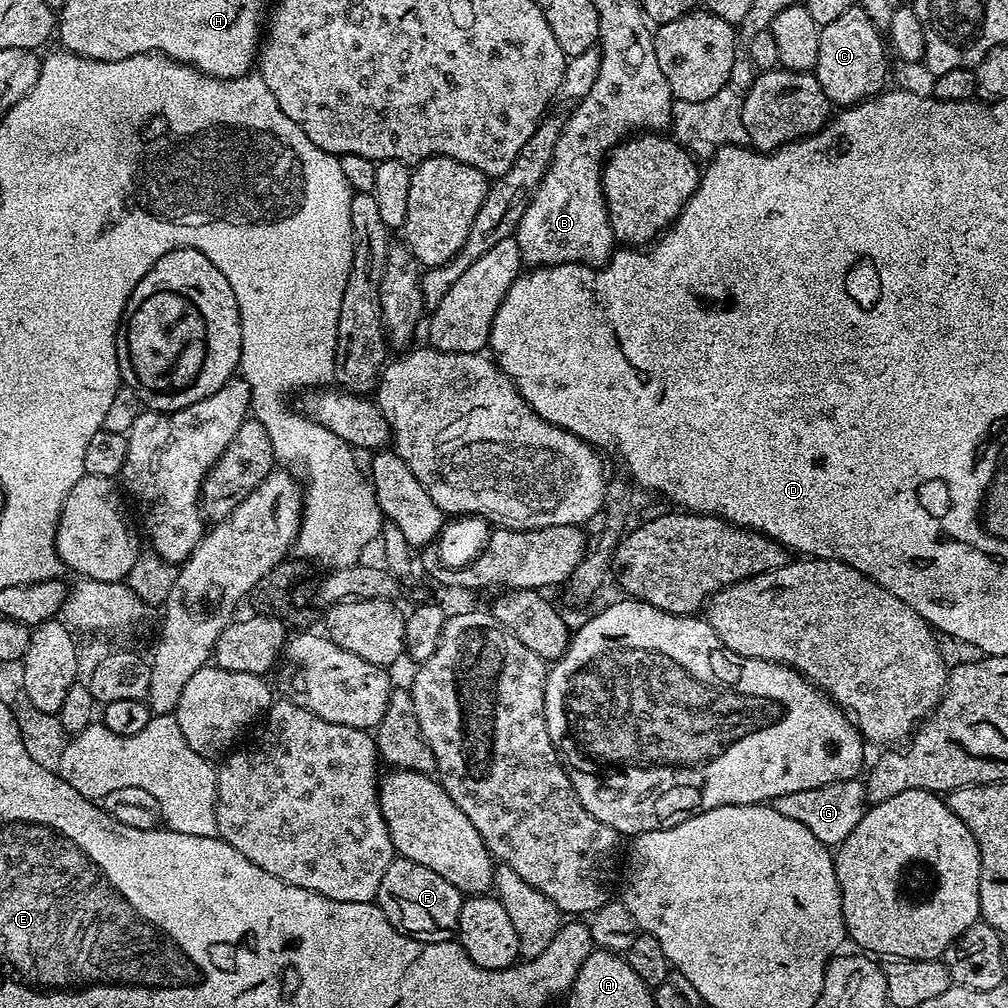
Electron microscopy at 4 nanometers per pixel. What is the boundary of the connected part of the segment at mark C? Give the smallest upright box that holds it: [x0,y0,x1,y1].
[814,6,886,106]

